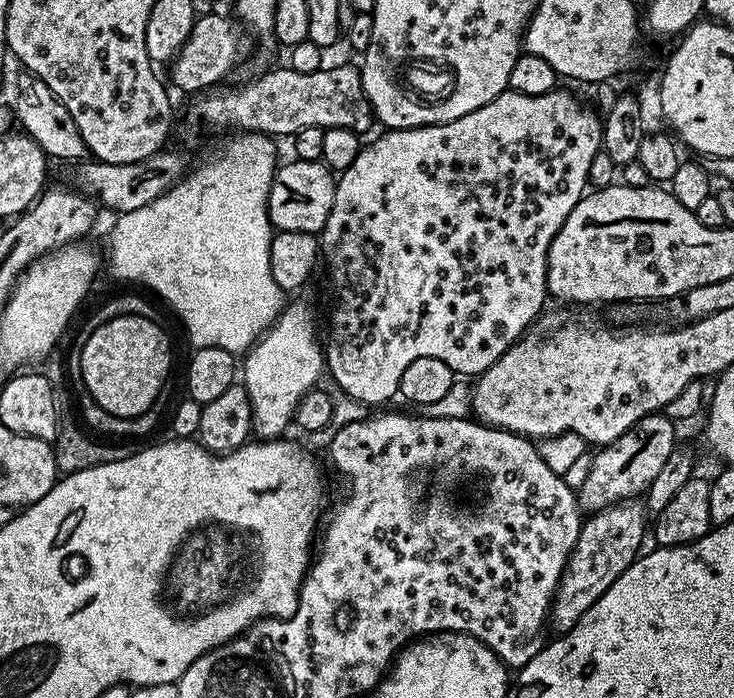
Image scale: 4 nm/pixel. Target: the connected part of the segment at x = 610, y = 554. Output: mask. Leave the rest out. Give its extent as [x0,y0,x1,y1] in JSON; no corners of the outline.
[550,498,650,633]

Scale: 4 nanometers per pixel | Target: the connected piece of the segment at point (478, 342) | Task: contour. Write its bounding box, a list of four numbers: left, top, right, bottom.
[318,90,604,406]

